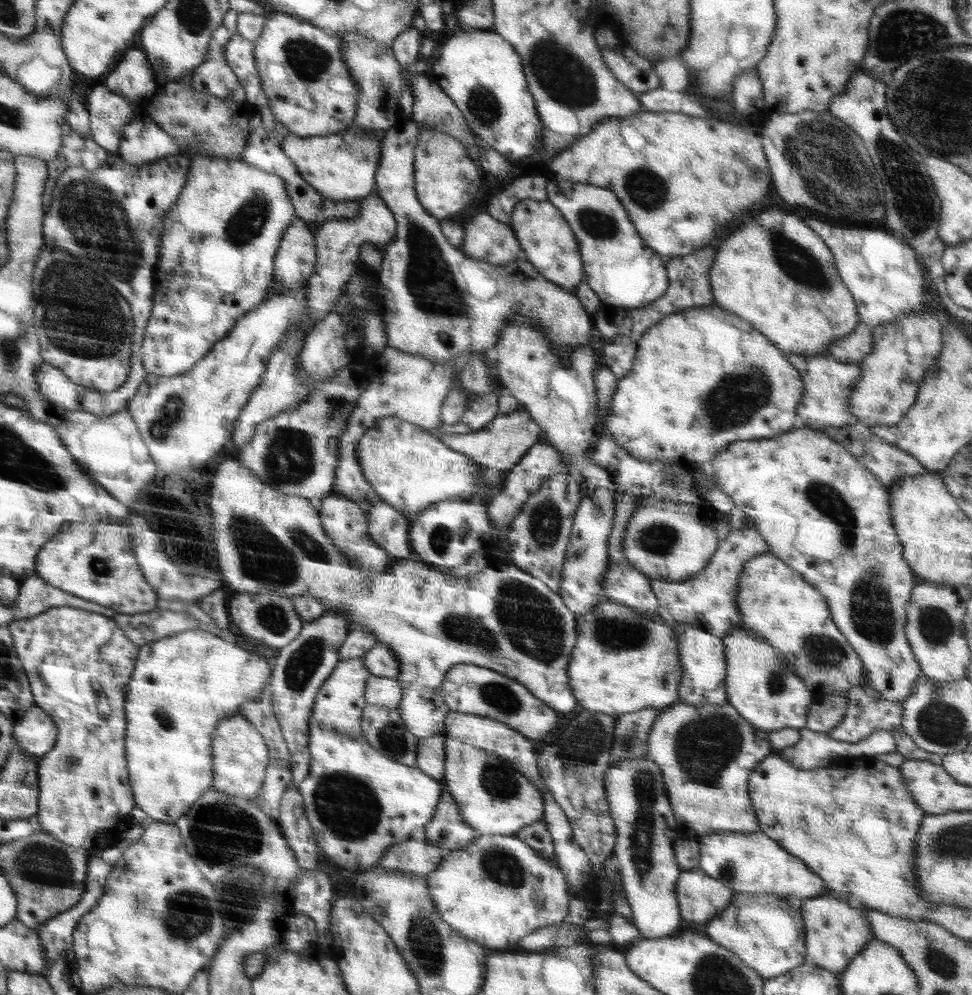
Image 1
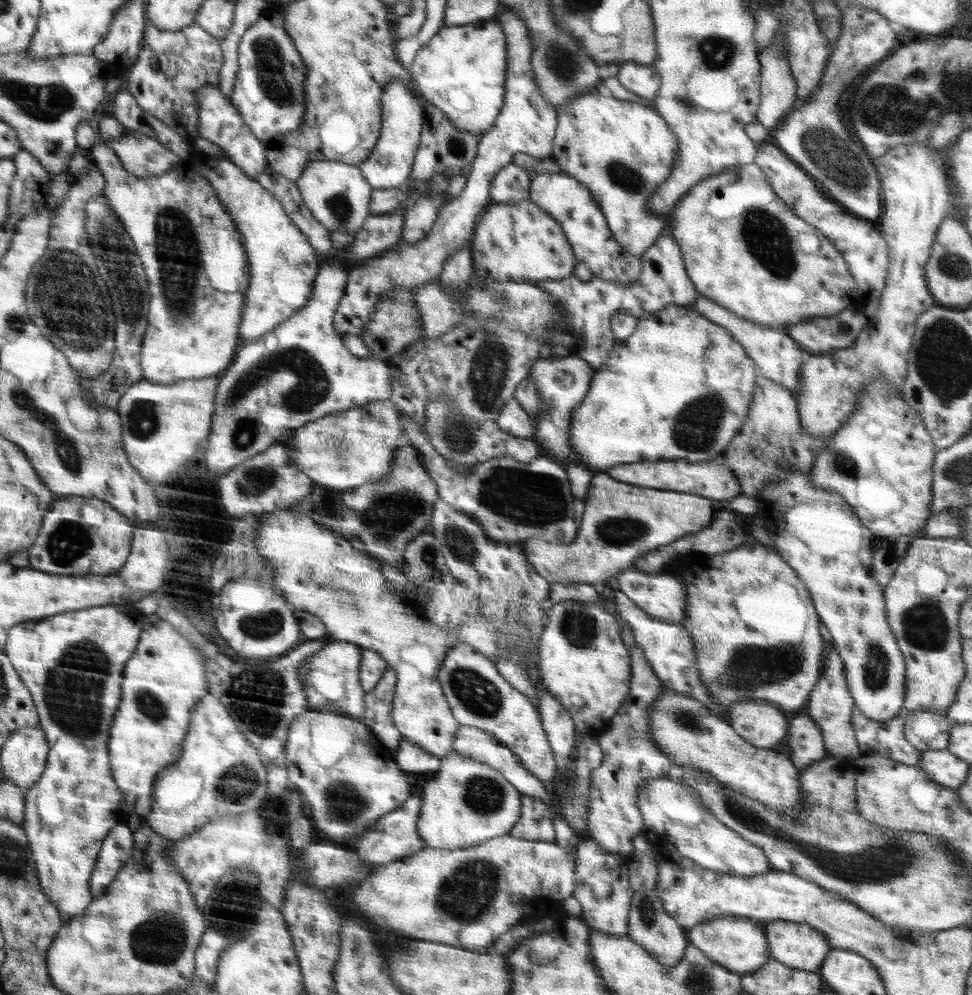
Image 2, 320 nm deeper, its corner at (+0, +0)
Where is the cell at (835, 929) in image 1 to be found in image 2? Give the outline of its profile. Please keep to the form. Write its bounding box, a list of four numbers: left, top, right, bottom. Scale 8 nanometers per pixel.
[765,921,832,972]

